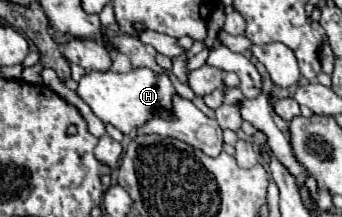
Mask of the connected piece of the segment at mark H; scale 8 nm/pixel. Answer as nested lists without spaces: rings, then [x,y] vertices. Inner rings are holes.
[[[134,68],[132,71],[120,74],[114,71],[88,71],[78,85],[78,97],[84,99],[96,117],[104,123],[114,125],[124,135],[136,133],[138,127],[148,123],[152,117],[172,119],[172,97],[176,95],[170,79],[159,75],[148,68]],[[120,95],[124,95],[120,99]]]

